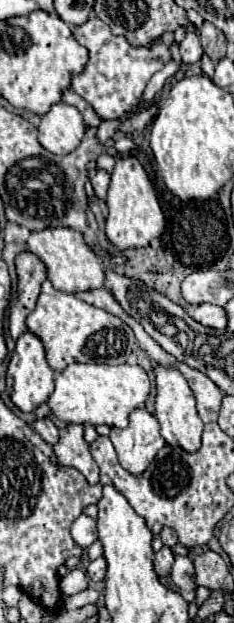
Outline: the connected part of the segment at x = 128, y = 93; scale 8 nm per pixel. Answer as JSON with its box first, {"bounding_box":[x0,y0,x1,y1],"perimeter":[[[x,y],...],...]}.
{"bounding_box":[71,16,171,120],"perimeter":[[[97,16],[73,28],[73,36],[81,46],[89,50],[89,60],[85,70],[71,78],[71,88],[95,110],[95,114],[101,120],[117,120],[123,118],[127,112],[137,114],[145,110],[145,108],[137,108],[139,100],[151,76],[171,60],[169,44],[161,42],[155,48],[131,46],[127,38],[111,34],[111,28]]]}

